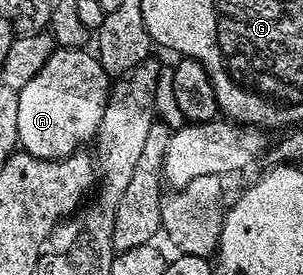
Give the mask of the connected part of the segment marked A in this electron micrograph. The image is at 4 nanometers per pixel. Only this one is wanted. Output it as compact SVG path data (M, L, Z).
M65 49L53 51L45 66L33 80L19 90L17 104L17 134L20 149L34 158L59 161L76 153L85 142L90 143L97 135L104 116L105 104L111 92L111 76L104 70L98 57L88 49Z

